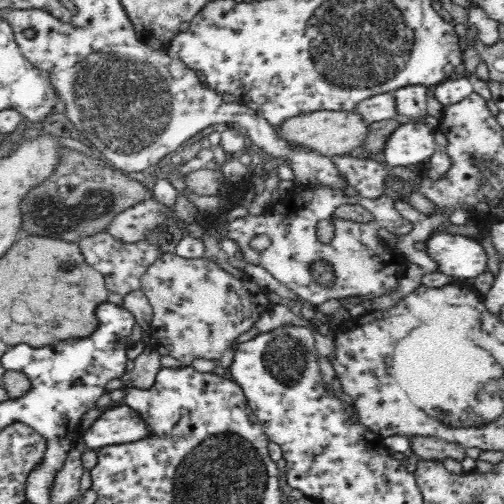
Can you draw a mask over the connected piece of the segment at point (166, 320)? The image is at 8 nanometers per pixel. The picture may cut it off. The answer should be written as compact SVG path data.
M161 254L148 266L147 271L140 277L140 282L141 289L153 308L153 317L148 326L150 338L154 338L155 342L151 349L156 350L161 356L176 358L182 366L191 366L196 358L220 362L226 348L260 320L260 310L266 312L272 307L267 297L267 289L258 288L252 280L244 282L240 278L235 278L204 256L192 259L182 258L176 254Z

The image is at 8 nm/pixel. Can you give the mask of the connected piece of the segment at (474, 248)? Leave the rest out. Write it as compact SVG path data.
M445 232L432 235L425 243L424 251L438 264L436 271L452 277L452 280L456 280L456 282L482 275L482 272L487 268L486 251L478 239Z

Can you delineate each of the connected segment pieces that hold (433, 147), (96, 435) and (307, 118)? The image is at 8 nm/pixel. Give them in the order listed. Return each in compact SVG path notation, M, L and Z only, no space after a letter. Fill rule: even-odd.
M414 122L401 124L390 134L384 144L385 162L390 166L419 164L428 160L440 148L436 144L432 129L426 123Z
M126 405L104 409L95 423L82 433L89 450L98 450L109 445L136 442L149 434L149 427L138 411Z
M324 110L288 118L287 121L282 122L282 126L276 126L276 131L290 145L312 149L324 156L333 157L346 155L355 149L359 150L366 140L366 134L370 132L370 123L362 119L362 115L356 111Z

